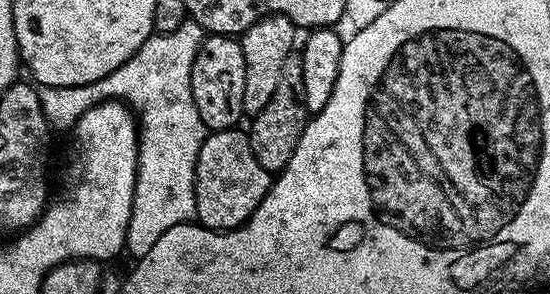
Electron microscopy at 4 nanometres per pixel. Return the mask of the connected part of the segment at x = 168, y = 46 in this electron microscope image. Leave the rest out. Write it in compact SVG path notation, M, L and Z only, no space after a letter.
M190 20L181 24L177 32L168 34L152 33L150 38L141 44L141 48L121 68L109 72L96 82L84 86L48 86L39 90L41 108L45 112L48 127L56 131L70 131L75 121L99 103L118 100L126 104L137 115L137 141L139 143L139 170L135 174L135 195L131 205L131 215L127 225L126 253L132 254L132 259L139 259L173 228L182 222L191 222L195 218L195 161L199 145L205 137L205 127L199 118L197 104L193 104L191 91L191 73L193 60L201 48L205 32L199 25Z

